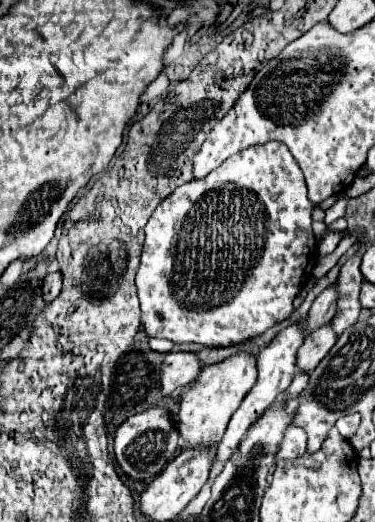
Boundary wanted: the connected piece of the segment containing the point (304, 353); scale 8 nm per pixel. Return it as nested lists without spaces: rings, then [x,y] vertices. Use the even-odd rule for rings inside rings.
[[[331,323],[315,329],[315,333],[309,333],[297,353],[297,367],[301,371],[313,371],[319,365],[319,361],[331,351],[335,341],[337,333],[333,331]]]

